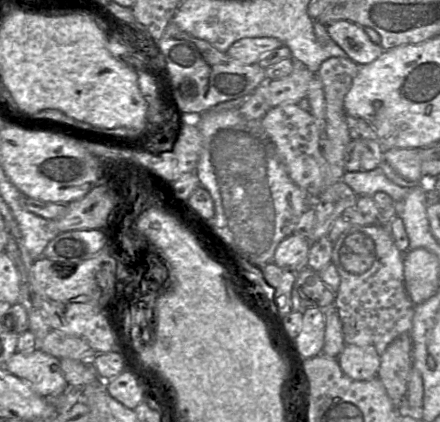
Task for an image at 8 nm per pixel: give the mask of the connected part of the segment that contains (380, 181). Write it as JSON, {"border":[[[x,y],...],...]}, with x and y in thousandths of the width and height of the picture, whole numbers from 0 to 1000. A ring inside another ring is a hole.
{"border":[[[861,396],[839,405],[786,405],[777,419],[777,429],[811,464],[845,467],[855,455],[868,453],[880,457],[900,481],[911,481],[927,453],[925,445],[911,443],[882,424]]]}

